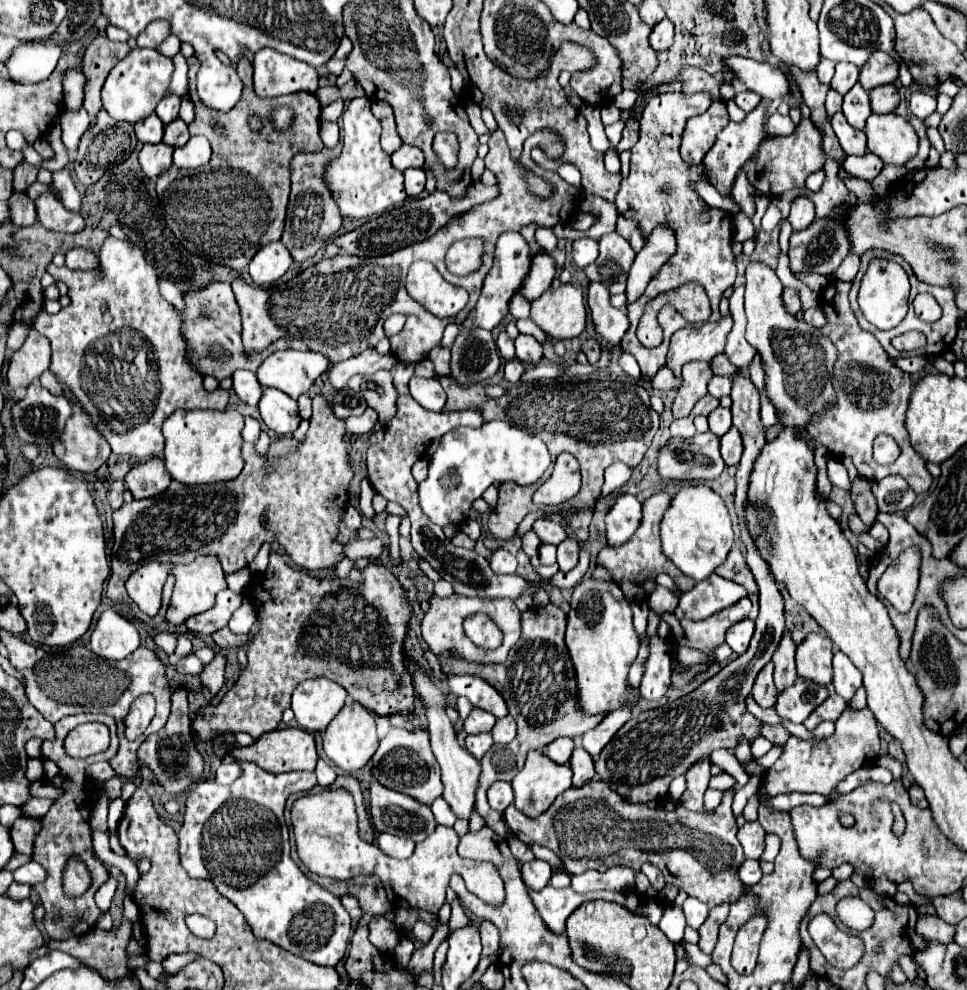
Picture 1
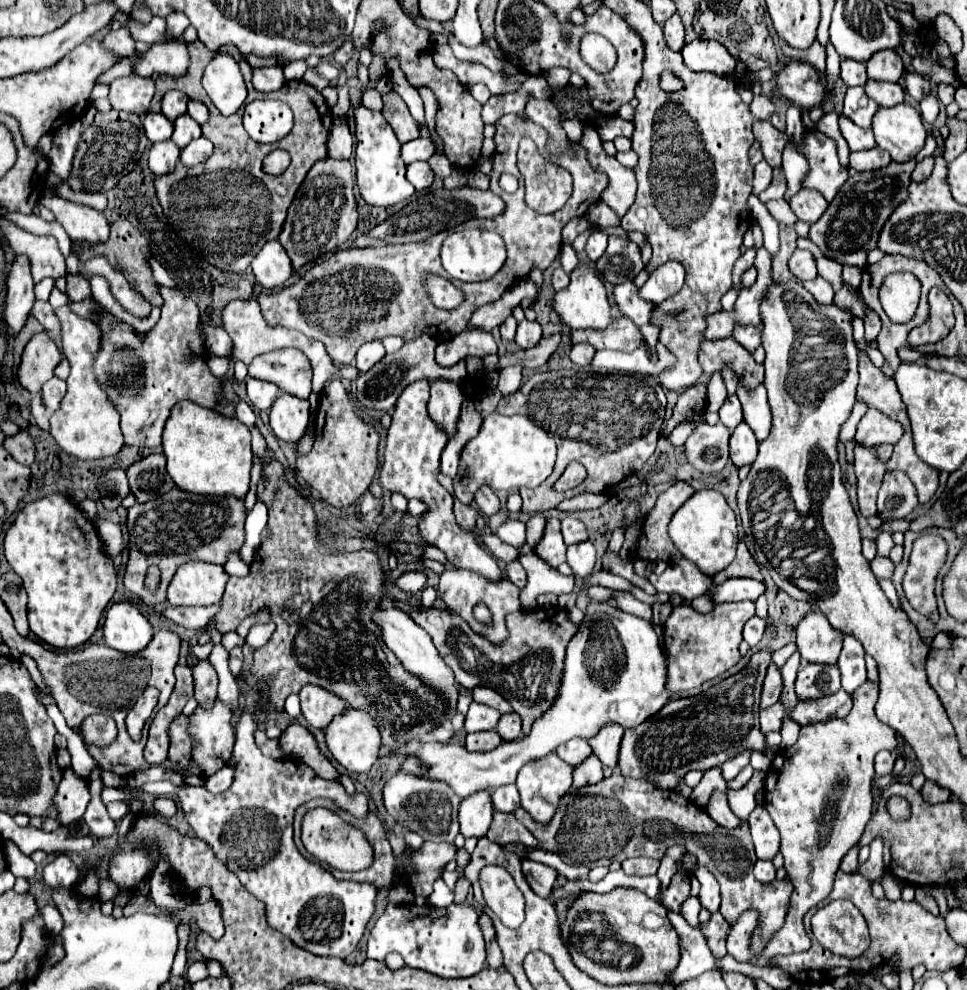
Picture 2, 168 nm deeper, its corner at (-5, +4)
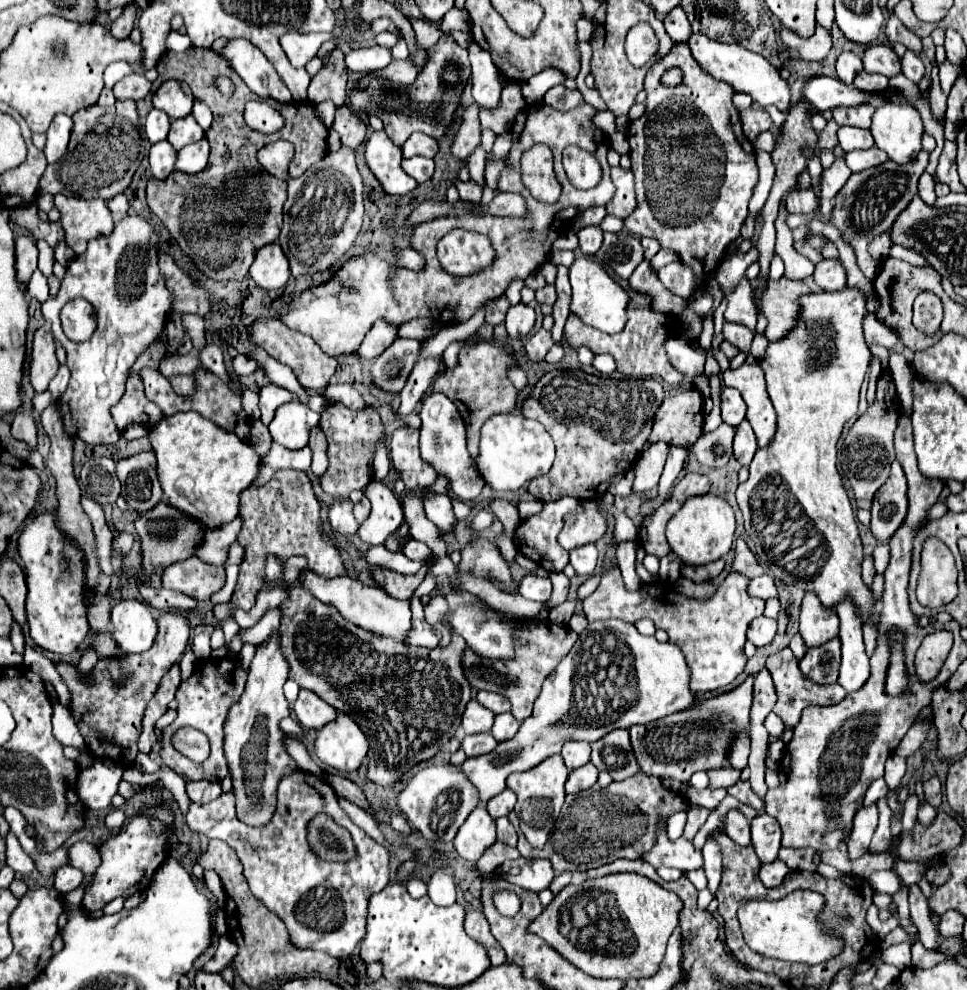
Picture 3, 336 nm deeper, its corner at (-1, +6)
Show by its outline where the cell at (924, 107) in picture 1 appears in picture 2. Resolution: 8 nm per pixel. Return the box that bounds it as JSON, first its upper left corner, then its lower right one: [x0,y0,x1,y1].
[906,71,930,101]

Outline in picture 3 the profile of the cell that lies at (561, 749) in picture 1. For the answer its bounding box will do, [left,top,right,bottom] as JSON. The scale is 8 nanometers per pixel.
[560,741,590,769]

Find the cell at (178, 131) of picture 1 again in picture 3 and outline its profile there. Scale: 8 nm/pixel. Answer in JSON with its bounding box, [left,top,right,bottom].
[168,115,204,151]

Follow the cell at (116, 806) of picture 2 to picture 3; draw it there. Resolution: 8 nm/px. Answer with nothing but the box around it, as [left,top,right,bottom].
[76,759,122,809]

